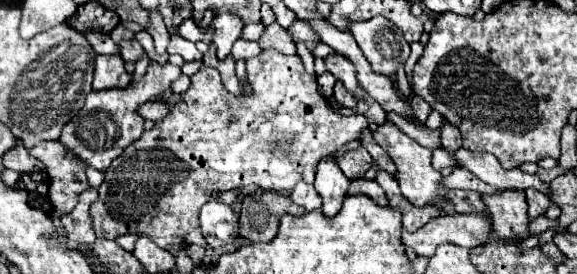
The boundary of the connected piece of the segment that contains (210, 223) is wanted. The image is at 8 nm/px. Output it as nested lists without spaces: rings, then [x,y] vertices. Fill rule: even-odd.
[[[209,200],[201,208],[201,230],[211,248],[233,244],[239,236],[239,222],[231,206]]]

